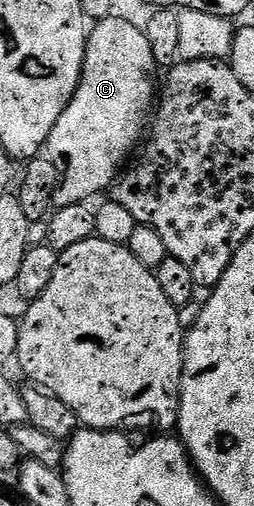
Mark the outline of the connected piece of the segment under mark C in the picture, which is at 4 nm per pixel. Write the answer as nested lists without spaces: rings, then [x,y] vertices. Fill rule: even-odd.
[[[117,17],[100,19],[97,27],[88,31],[81,83],[51,128],[47,157],[57,169],[55,202],[61,208],[88,203],[118,181],[121,165],[136,148],[141,133],[146,133],[155,106],[153,73],[158,73],[159,67],[148,36],[140,25]]]

